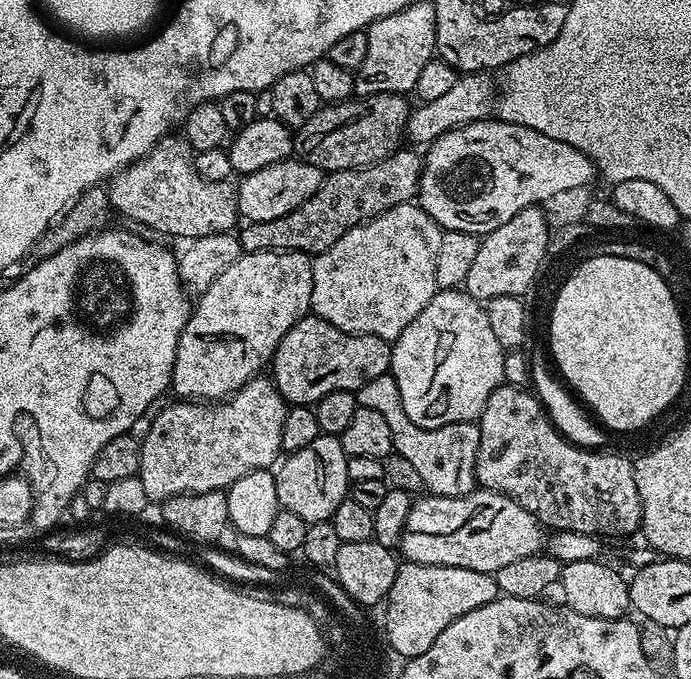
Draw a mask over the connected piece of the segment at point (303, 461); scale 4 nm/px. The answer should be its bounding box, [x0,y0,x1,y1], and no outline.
[274,434,350,524]

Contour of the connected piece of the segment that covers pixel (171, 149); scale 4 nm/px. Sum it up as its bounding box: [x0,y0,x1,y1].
[107,134,241,241]

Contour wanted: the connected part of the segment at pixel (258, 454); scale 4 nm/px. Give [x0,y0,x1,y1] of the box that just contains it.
[138,378,290,502]

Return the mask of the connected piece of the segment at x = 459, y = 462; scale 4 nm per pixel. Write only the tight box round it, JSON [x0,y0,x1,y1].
[356,375,480,496]

